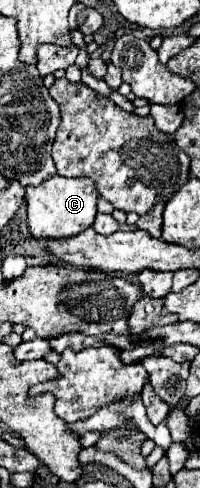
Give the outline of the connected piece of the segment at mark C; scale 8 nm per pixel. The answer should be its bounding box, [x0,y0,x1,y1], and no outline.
[25,175,99,239]

